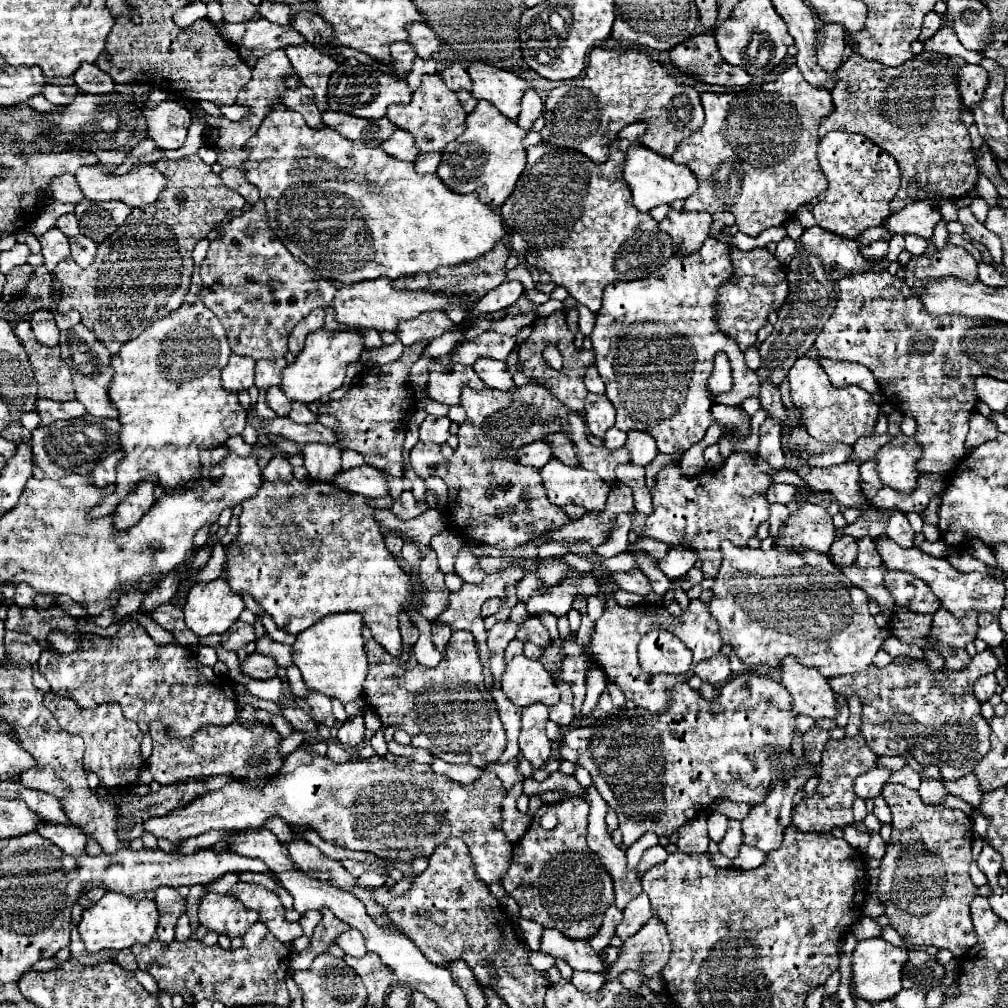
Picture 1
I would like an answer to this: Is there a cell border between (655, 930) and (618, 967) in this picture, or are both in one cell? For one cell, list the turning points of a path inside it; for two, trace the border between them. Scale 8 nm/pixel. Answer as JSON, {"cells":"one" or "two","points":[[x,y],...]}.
{"cells":"one","points":[[639,945]]}

